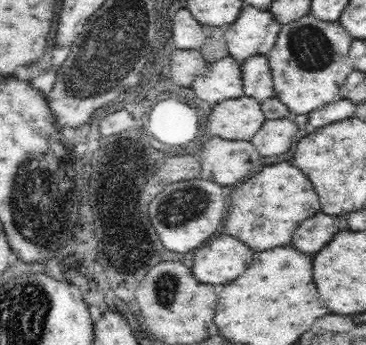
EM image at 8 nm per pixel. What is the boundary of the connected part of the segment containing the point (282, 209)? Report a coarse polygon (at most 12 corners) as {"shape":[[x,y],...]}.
{"shape":[[289,162],[233,190],[225,226],[255,250],[291,242],[319,200]]}

